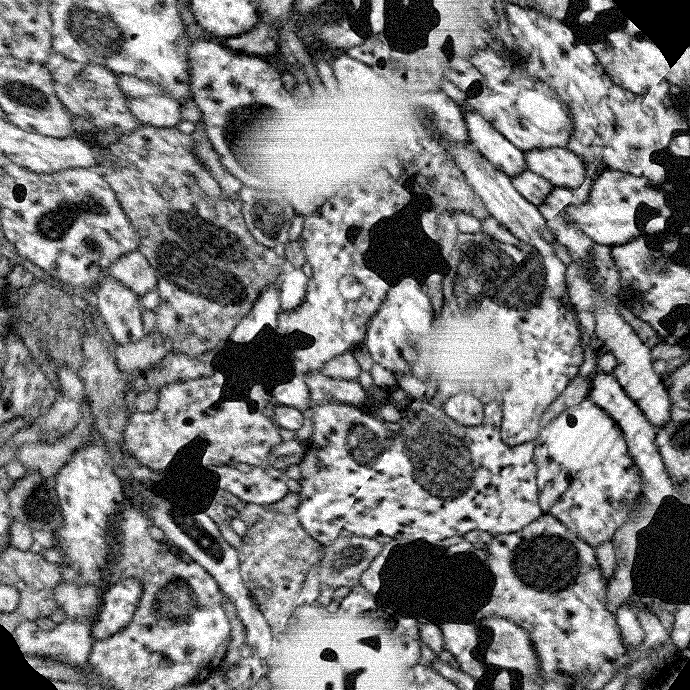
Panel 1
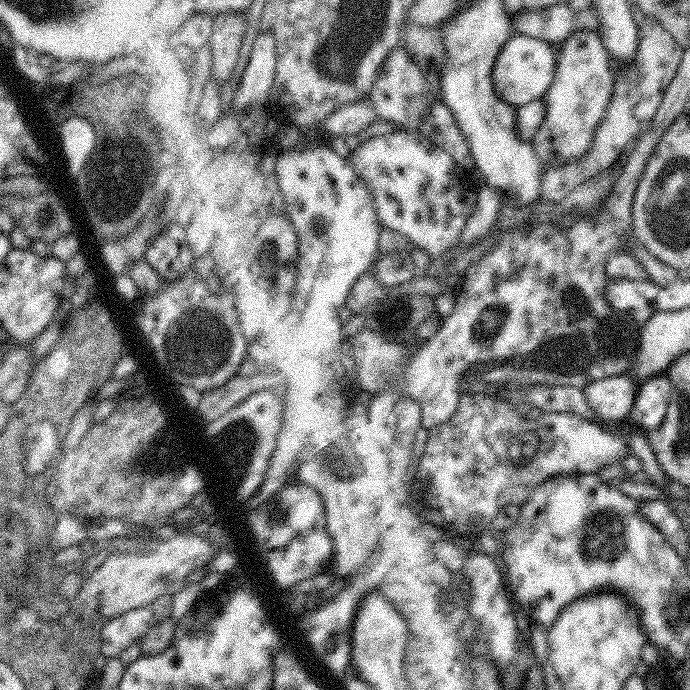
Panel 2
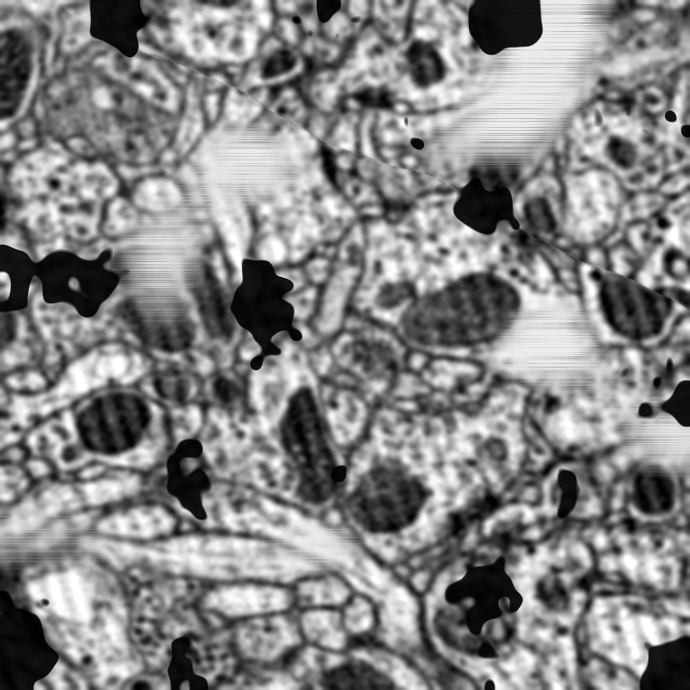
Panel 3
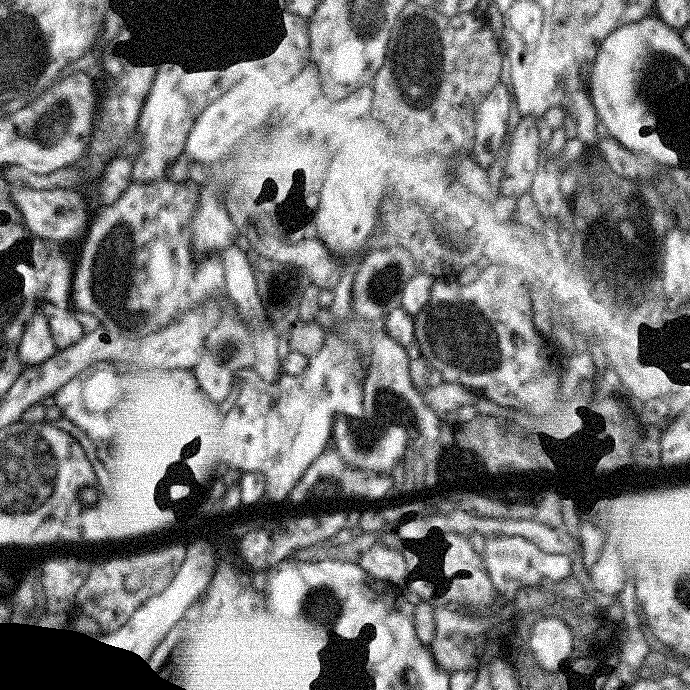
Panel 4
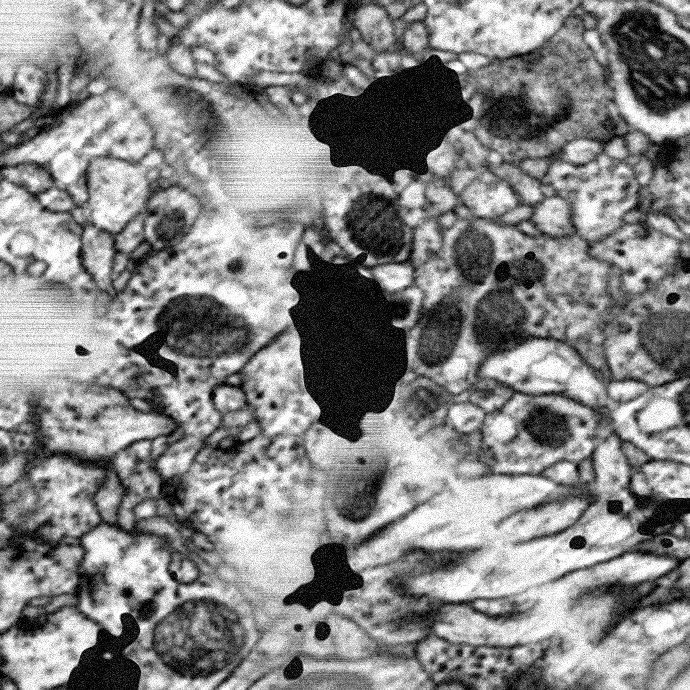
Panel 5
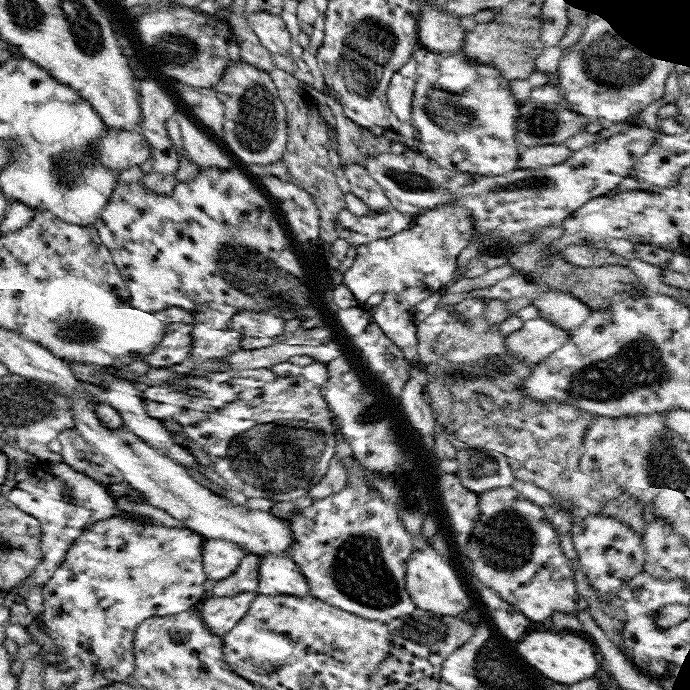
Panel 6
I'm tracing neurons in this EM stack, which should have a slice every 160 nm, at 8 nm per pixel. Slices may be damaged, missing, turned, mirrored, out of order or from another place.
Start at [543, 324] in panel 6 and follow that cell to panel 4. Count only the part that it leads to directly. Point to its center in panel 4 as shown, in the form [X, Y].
[521, 162]

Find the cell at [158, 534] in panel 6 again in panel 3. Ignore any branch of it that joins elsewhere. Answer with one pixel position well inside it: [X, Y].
[230, 509]

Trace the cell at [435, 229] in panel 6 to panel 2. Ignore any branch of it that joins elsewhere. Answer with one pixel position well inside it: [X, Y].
[180, 332]

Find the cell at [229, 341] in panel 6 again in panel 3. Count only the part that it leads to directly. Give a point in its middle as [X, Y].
[416, 478]

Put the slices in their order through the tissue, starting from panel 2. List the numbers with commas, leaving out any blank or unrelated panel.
2, 4, 5, 3, 1, 6

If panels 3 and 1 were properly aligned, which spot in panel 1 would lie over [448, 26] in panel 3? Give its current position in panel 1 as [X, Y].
[161, 651]

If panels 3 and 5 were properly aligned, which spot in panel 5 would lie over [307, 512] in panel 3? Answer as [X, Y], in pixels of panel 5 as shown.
[368, 529]

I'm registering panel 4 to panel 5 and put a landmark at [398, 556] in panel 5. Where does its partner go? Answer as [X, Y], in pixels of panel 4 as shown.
[163, 289]

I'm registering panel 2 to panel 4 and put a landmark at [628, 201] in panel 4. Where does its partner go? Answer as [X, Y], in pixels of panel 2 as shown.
[122, 101]

